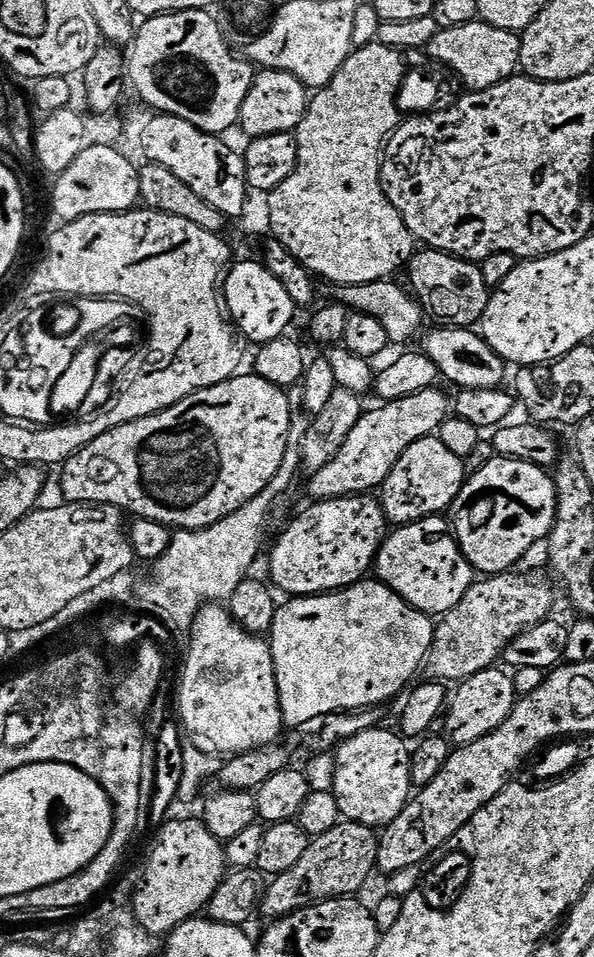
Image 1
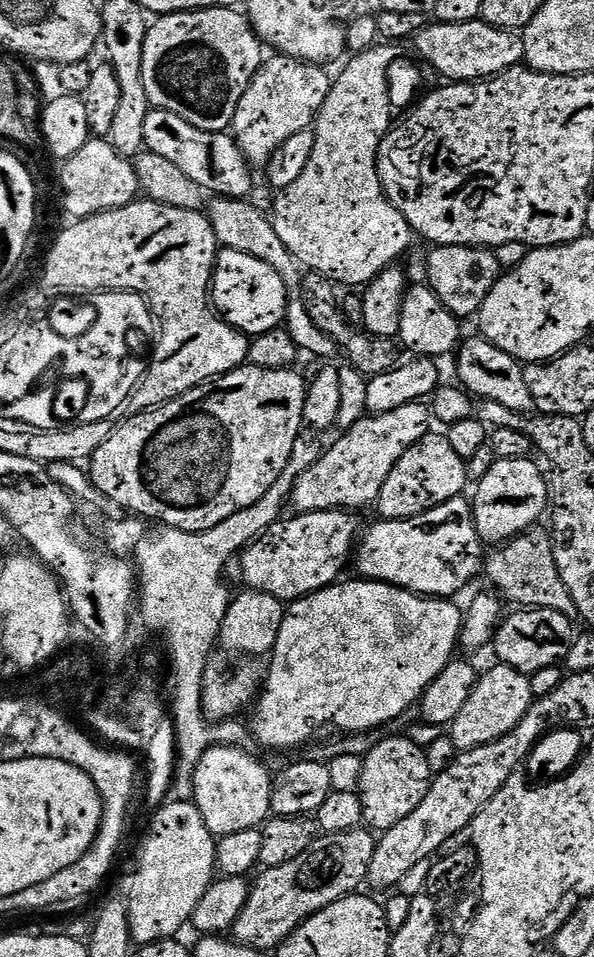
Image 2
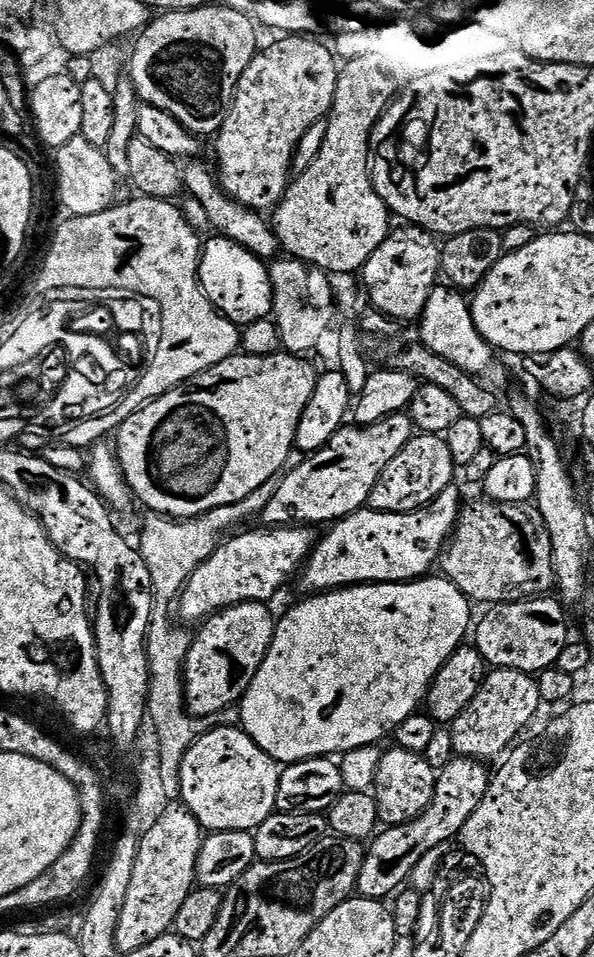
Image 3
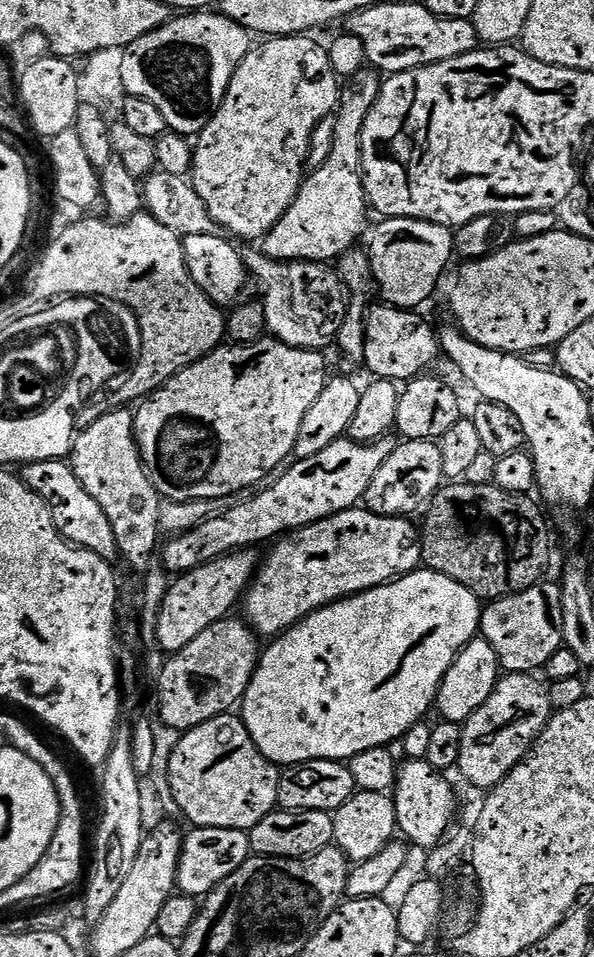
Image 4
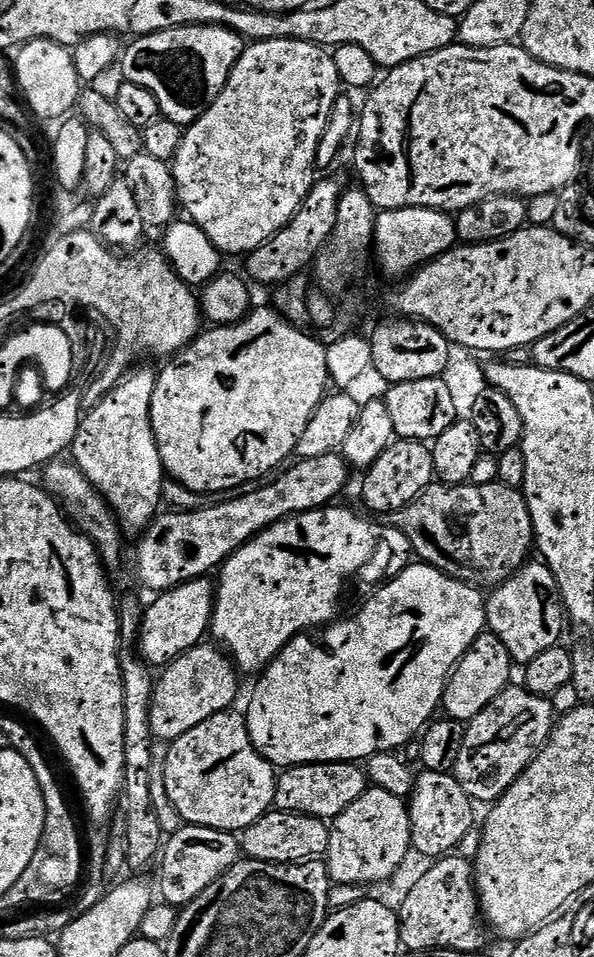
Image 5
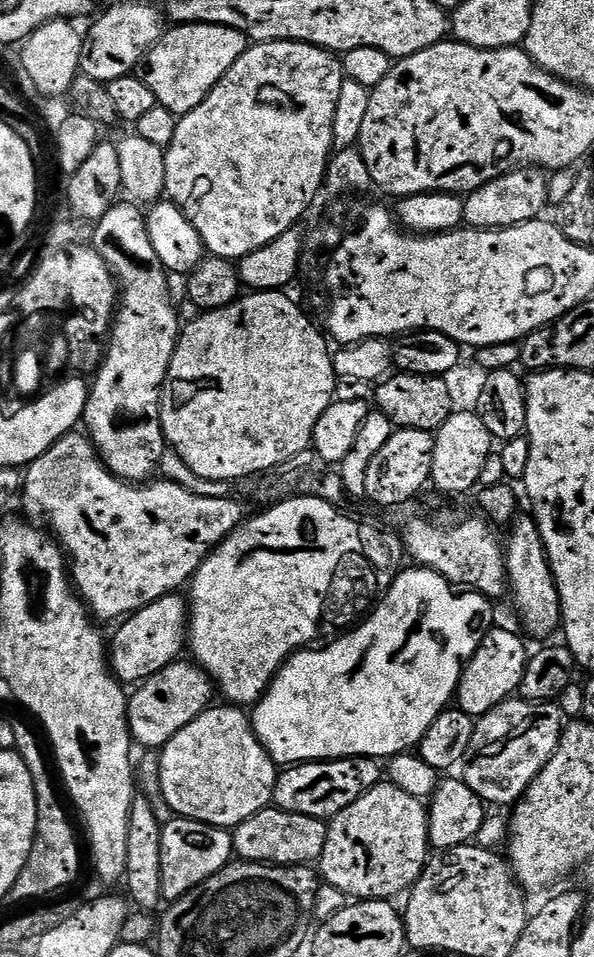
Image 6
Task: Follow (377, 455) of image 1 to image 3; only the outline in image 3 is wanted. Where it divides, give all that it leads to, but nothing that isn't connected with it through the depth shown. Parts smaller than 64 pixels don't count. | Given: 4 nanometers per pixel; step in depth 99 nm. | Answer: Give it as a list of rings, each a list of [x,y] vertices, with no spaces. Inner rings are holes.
[[[407,411],[395,412],[373,424],[339,428],[326,446],[305,455],[302,466],[287,469],[279,477],[280,485],[274,490],[274,498],[264,507],[263,523],[268,526],[328,526],[351,512],[359,512],[367,505],[378,474],[390,466],[398,450],[409,444],[413,435]]]

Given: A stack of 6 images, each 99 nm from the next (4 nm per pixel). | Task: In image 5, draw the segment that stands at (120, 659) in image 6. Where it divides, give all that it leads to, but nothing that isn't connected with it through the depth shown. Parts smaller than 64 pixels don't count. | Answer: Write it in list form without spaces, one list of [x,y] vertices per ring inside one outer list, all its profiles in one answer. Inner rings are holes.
[[[208,578],[187,580],[177,588],[159,593],[155,597],[156,601],[144,608],[138,652],[149,665],[167,666],[209,635],[212,610],[216,603],[216,588],[210,581]]]

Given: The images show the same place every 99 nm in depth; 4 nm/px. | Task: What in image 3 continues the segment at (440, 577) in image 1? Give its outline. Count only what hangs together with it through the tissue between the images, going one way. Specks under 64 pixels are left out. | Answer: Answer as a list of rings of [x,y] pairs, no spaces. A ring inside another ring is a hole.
[[[453,486],[442,490],[438,498],[416,512],[374,512],[365,506],[359,512],[351,512],[344,519],[335,521],[325,531],[329,532],[317,539],[315,548],[302,565],[298,581],[305,593],[331,592],[334,588],[347,588],[353,584],[403,584],[427,577],[437,567],[448,537],[456,528],[462,507],[458,488]]]

